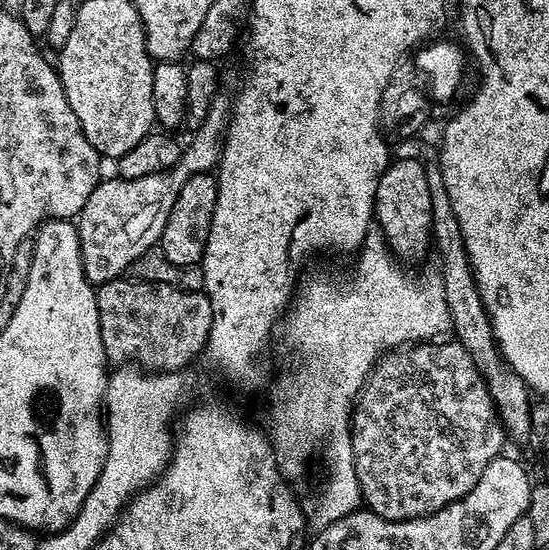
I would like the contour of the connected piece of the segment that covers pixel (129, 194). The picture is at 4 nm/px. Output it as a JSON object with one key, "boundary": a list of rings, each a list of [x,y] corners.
{"boundary":[[[219,97],[211,105],[208,117],[201,127],[196,128],[193,140],[182,150],[181,159],[168,171],[158,175],[148,175],[138,179],[106,178],[98,182],[97,187],[87,197],[87,205],[81,210],[75,233],[81,242],[81,260],[84,276],[94,285],[110,283],[112,279],[124,276],[131,261],[139,257],[148,247],[160,240],[171,205],[187,181],[195,173],[212,172],[221,157],[221,144],[231,114],[230,100]]]}

